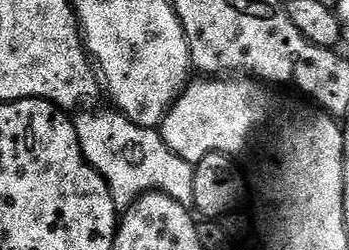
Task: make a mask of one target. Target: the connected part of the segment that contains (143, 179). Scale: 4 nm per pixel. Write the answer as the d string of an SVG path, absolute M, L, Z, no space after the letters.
M111 108L106 109L80 113L80 118L76 117L74 124L85 160L89 160L89 164L105 180L105 184L109 184L109 192L116 207L131 206L142 194L152 192L164 194L177 200L182 206L190 207L193 203L194 165L181 160L181 156L177 156L177 152L173 152L173 148L165 144L158 129L141 128L124 114Z

